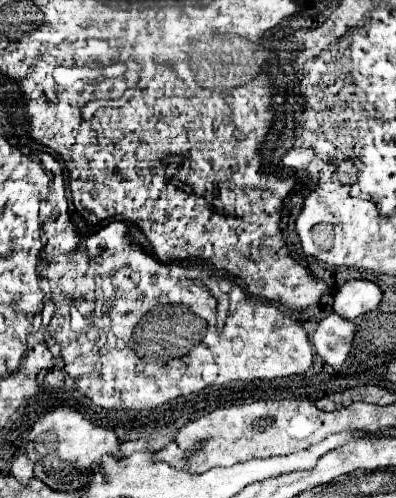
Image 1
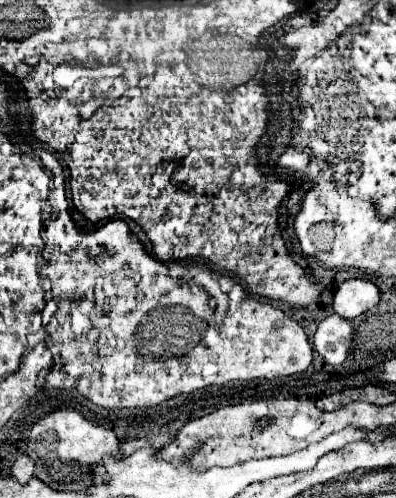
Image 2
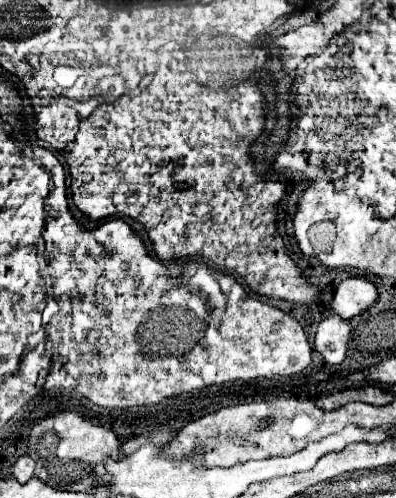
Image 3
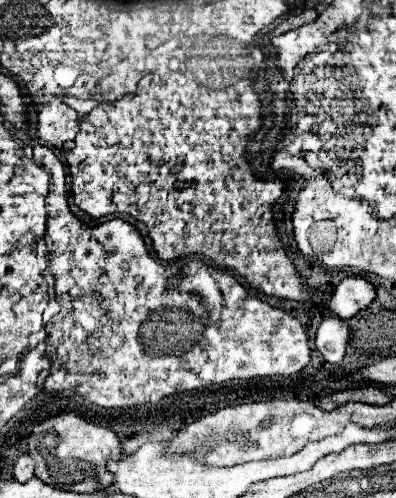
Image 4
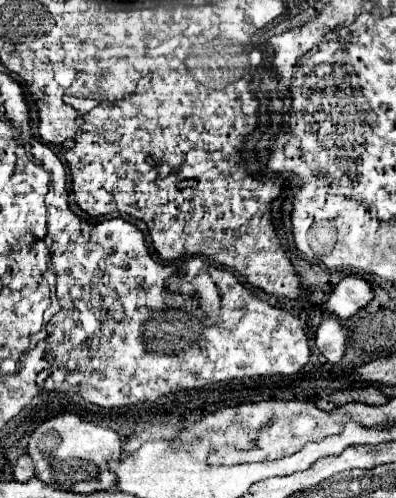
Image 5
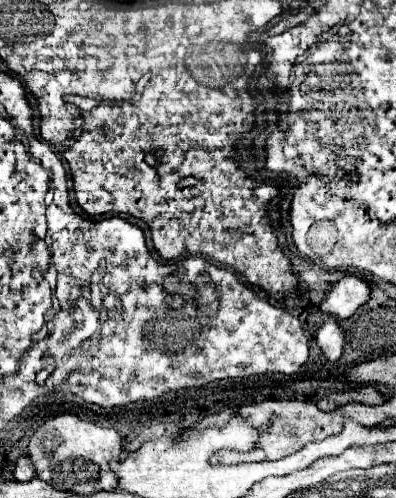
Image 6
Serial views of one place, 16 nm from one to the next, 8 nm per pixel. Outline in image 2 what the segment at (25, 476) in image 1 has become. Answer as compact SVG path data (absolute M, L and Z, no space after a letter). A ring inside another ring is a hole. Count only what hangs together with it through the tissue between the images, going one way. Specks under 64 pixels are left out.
M24 454L20 456L14 466L12 466L12 476L18 480L18 482L28 482L32 476L34 476L34 462Z

